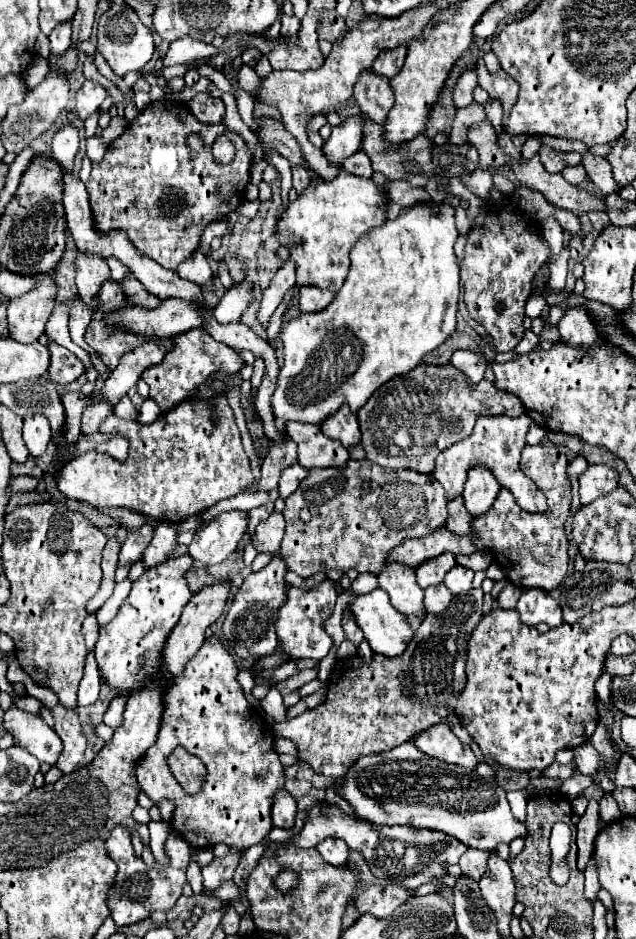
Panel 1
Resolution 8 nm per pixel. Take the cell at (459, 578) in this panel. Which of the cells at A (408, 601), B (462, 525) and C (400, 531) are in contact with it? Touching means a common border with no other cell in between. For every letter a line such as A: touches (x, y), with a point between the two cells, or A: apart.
A: apart
B: apart
C: apart

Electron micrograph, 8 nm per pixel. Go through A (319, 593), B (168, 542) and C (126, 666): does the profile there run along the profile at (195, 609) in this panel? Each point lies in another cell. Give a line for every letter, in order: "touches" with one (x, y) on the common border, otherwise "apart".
A: apart
B: apart
C: touches (169, 636)

